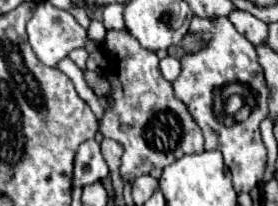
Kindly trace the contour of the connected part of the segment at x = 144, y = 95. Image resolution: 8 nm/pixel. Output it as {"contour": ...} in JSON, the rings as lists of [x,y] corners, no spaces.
{"contour":[[[107,30],[103,50],[115,58],[117,70],[107,78],[111,108],[105,108],[105,114],[99,120],[99,132],[123,146],[119,166],[121,178],[125,182],[133,182],[143,174],[159,178],[165,166],[185,154],[203,152],[203,132],[187,112],[187,106],[175,98],[171,82],[161,76],[157,54],[141,48],[125,30]]]}

